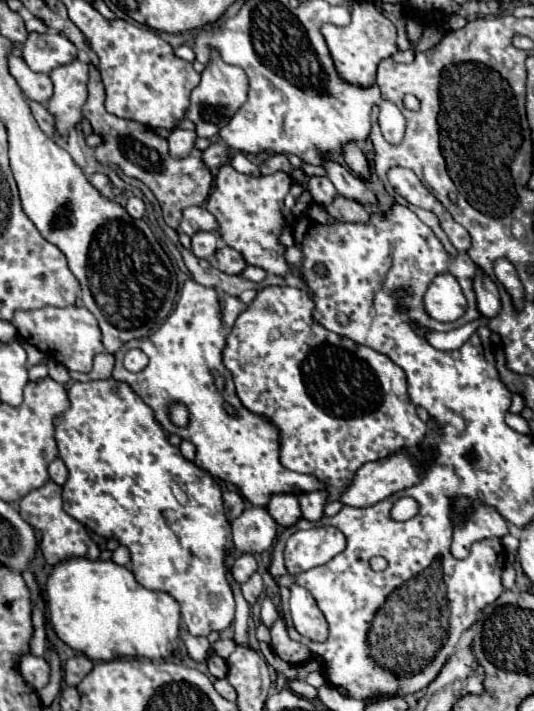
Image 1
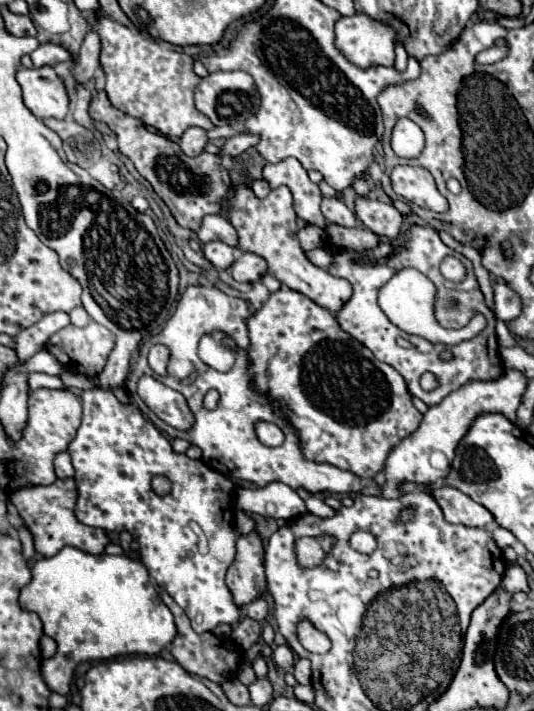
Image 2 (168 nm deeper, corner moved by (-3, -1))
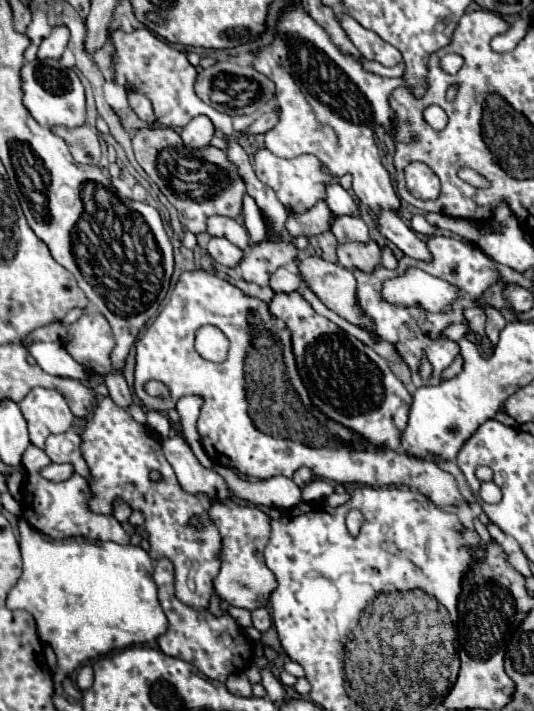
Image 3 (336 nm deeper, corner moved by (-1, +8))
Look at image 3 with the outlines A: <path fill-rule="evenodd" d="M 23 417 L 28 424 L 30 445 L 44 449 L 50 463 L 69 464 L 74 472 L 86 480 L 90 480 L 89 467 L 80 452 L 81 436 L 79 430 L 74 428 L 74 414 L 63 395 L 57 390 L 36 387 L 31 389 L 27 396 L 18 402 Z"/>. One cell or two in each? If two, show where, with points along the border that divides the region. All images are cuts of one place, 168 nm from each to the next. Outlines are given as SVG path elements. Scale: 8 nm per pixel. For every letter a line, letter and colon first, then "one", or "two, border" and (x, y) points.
A: two, border (73, 428), (60, 433), (52, 433), (44, 441), (44, 448)

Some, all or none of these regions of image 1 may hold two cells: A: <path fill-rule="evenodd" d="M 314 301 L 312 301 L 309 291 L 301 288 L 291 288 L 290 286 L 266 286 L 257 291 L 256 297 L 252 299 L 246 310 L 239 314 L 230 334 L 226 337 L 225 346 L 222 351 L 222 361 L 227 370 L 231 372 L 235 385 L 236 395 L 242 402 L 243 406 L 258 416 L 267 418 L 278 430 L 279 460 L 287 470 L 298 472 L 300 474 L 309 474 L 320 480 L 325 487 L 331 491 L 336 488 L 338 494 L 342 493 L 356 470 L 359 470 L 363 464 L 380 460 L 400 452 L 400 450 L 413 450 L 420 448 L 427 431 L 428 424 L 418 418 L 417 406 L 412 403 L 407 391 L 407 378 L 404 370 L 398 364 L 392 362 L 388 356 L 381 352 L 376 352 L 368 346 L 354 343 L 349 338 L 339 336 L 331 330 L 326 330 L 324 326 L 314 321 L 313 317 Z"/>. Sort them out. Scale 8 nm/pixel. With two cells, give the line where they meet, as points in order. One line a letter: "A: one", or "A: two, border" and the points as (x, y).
A: one

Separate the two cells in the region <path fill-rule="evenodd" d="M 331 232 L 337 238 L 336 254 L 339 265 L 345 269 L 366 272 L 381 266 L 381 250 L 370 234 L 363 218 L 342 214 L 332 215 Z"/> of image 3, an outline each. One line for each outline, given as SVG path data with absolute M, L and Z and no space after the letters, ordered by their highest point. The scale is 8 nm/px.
M342 214L341 216L332 215L331 232L337 238L337 243L349 241L369 242L370 234L363 218Z
M375 240L369 242L349 241L338 243L336 254L339 265L345 269L360 269L366 272L381 266L381 250Z

